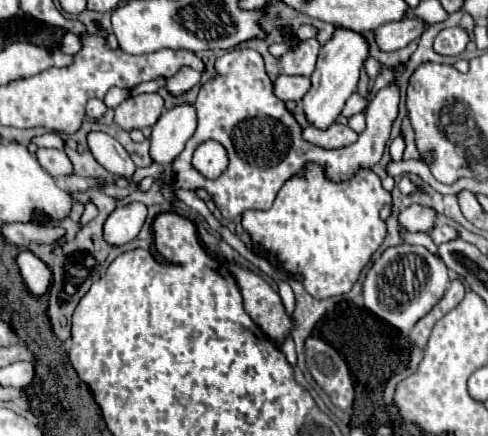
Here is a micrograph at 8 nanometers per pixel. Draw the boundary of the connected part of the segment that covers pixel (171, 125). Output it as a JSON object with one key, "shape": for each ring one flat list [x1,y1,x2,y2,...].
{"shape":[[177,106,173,110,167,110,151,132,151,158,157,164,171,164,181,150,185,148,185,142,195,134,197,128,197,116,193,106]]}

